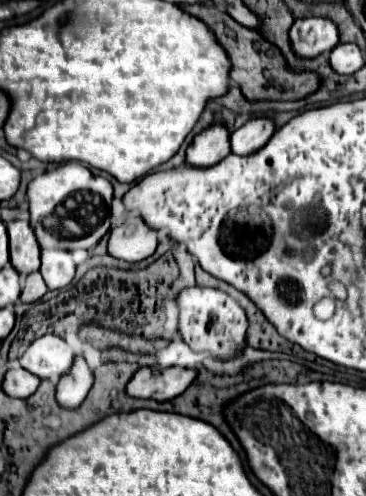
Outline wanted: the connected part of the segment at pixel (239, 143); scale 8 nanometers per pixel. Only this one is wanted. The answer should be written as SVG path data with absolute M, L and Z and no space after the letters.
M268 118L248 120L230 136L230 152L236 156L250 156L258 152L274 134L274 124Z

